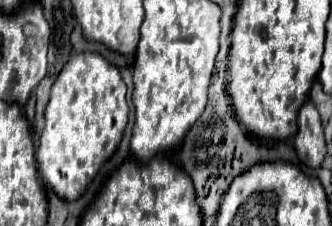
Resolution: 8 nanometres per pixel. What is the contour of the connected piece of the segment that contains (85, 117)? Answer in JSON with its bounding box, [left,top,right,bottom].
[36,53,128,201]

